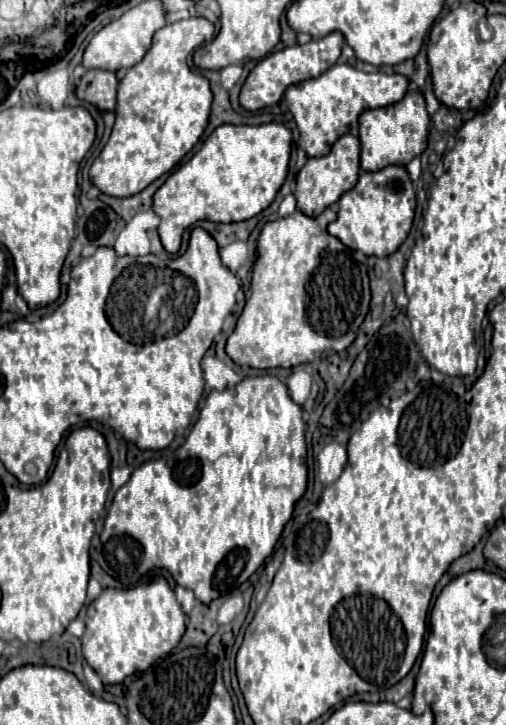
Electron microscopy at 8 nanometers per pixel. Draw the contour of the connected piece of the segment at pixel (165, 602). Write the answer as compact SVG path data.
M156 577L150 582L141 583L141 585L133 587L133 589L123 589L123 591L117 591L117 589L103 589L103 593L101 593L101 595L99 595L99 597L97 597L89 607L87 607L85 635L81 637L82 654L83 657L85 657L85 661L95 669L95 673L103 679L105 685L119 685L119 683L123 683L125 677L129 677L129 675L133 675L133 673L143 673L145 669L149 669L149 665L153 665L153 661L159 661L161 657L169 655L169 653L177 647L177 643L181 641L183 633L185 633L185 613L181 611L181 605L177 603L175 593L171 591L171 587L169 587L169 583L165 581L165 578Z

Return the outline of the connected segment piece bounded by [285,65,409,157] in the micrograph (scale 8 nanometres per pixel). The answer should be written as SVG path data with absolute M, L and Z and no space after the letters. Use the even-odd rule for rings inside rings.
M333 65L315 79L309 79L299 85L291 85L285 91L285 99L301 133L299 147L303 147L309 157L319 157L329 153L331 145L341 135L357 131L357 119L363 111L387 107L401 101L407 95L407 85L409 79L403 75L365 73L351 65Z

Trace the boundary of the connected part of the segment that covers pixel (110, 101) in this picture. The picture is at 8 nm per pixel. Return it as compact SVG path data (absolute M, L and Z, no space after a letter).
M89 69L81 77L75 93L79 99L99 107L101 111L113 111L117 105L117 85L119 81L115 73L101 71L101 69Z

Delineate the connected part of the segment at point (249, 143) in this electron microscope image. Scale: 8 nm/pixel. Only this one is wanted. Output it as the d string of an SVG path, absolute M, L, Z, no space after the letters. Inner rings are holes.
M267 123L267 125L221 125L217 127L205 141L203 147L183 163L175 173L167 177L167 181L159 187L153 197L153 211L161 217L159 235L161 243L169 253L177 253L183 241L183 233L197 221L245 221L259 215L267 209L277 197L281 185L287 177L287 165L291 155L291 131L283 123Z

